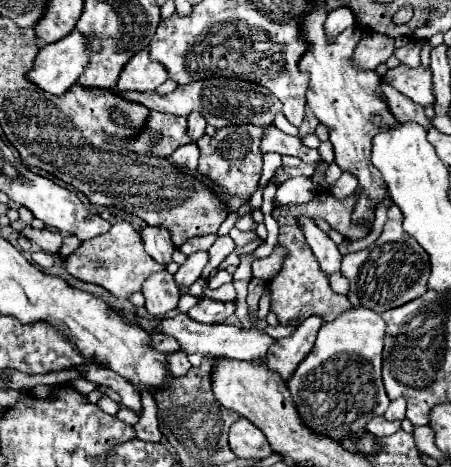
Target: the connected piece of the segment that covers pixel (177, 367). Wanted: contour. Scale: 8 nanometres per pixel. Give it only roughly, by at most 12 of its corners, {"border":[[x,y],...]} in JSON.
{"border":[[184,352],[168,354],[174,376],[184,376],[192,368]]}

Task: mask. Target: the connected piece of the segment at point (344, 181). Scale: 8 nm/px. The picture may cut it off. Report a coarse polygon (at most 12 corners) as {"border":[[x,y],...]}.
{"border":[[342,172],[338,182],[330,186],[334,196],[352,194],[358,188],[358,178]]}

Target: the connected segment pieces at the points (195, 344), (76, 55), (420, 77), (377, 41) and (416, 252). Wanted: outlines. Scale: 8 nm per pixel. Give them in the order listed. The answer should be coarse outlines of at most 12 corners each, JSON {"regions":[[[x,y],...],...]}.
{"regions":[[[188,314],[158,326],[186,354],[264,358],[264,330],[200,324]],[[74,30],[42,46],[28,78],[64,94],[88,68]],[[396,66],[384,76],[420,106],[432,106],[432,70]],[[362,36],[354,52],[358,68],[374,70],[394,52],[394,38]],[[392,204],[382,236],[342,274],[382,314],[426,292],[430,260]]]}

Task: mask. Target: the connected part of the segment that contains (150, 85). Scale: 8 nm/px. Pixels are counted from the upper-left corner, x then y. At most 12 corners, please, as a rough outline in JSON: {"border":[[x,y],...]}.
{"border":[[136,52],[118,78],[118,90],[150,92],[168,78],[148,52]]}

